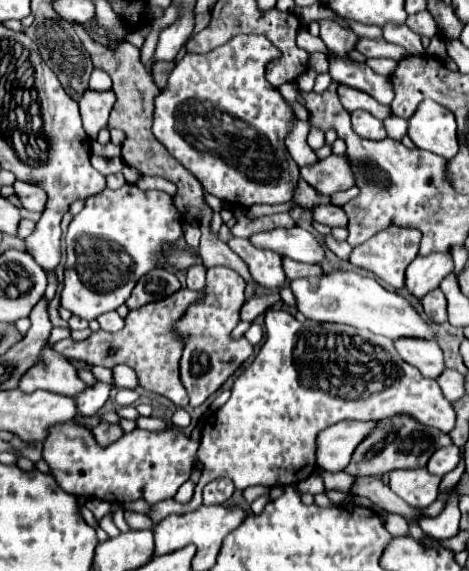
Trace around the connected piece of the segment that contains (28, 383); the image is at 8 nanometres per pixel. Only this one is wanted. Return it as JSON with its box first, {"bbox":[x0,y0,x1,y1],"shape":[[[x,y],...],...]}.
{"bbox":[18,350,86,398],"shape":[[[44,350],[42,362],[32,366],[22,376],[18,388],[22,392],[48,390],[54,394],[76,398],[86,390],[86,384],[80,380],[74,364],[70,364],[66,358],[60,358],[60,354],[54,354],[52,350]]]}

